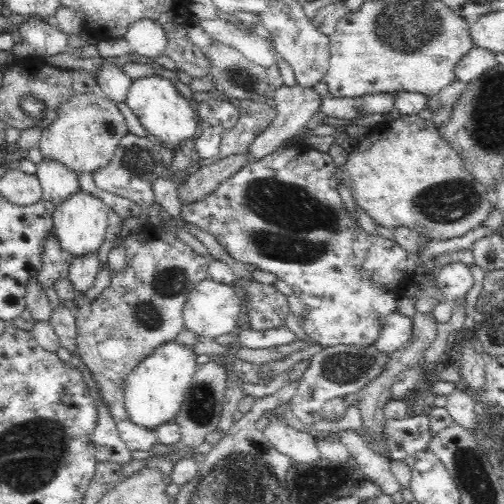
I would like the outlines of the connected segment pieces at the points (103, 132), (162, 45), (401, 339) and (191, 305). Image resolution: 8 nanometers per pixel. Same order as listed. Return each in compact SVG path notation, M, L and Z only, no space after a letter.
M74 92L66 102L56 108L56 119L44 130L39 141L40 152L46 160L57 160L71 171L94 172L106 166L112 160L114 152L123 136L126 136L128 126L116 103L98 92Z
M142 18L130 24L122 38L129 44L130 51L134 54L152 59L166 54L165 28L153 18Z
M394 312L388 318L384 318L384 322L380 338L374 343L376 349L391 353L412 340L413 318Z
M208 277L202 280L188 296L183 307L184 328L198 335L198 338L214 339L235 332L240 324L242 300L236 295L235 286L216 283Z

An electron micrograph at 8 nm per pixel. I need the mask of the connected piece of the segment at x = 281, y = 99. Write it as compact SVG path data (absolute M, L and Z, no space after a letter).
M295 84L293 86L284 85L283 87L276 88L273 93L273 99L276 102L276 118L250 145L249 154L251 154L251 160L257 161L266 155L270 155L284 140L301 133L305 129L308 120L314 116L315 112L318 112L321 97L311 87Z

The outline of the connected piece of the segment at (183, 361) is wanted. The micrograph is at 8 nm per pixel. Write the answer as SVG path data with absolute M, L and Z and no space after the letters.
M168 340L130 371L124 381L123 392L126 398L126 411L134 424L154 431L160 424L174 419L178 414L185 390L199 365L193 347L179 344L176 340Z

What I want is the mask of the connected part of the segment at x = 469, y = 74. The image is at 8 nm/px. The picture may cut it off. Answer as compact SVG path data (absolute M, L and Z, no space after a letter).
M473 46L466 56L457 64L456 79L463 83L472 82L479 78L484 72L495 68L497 64L496 54L487 48Z

